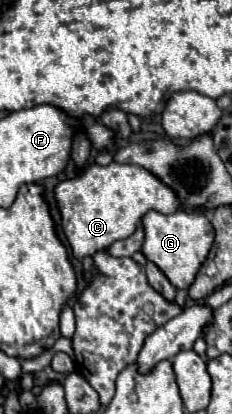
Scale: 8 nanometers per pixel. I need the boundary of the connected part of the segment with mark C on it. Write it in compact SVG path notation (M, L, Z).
M92 163L78 177L62 181L54 193L62 213L62 227L76 259L108 249L118 239L128 239L150 209L160 213L176 213L182 209L178 195L156 175L138 165L110 163L100 167Z

